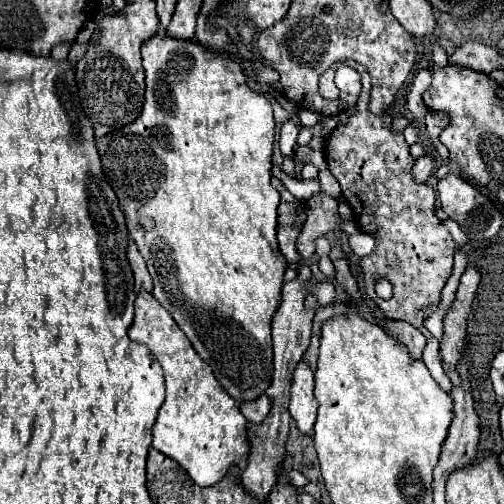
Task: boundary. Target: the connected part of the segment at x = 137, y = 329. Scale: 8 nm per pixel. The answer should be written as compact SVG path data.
M138 292L134 310L136 310L134 322L128 330L128 336L130 340L140 342L150 348L154 358L160 362L164 370L164 380L166 380L166 400L162 408L158 410L158 418L152 428L152 446L160 450L162 454L166 454L168 458L176 460L190 474L190 478L194 478L194 484L212 486L228 474L228 468L232 464L240 464L240 460L248 456L246 436L242 436L242 432L246 430L246 418L240 414L238 404L224 392L220 382L214 378L210 366L192 348L190 340L180 330L180 326L174 322L170 312L162 308L162 304L150 292Z

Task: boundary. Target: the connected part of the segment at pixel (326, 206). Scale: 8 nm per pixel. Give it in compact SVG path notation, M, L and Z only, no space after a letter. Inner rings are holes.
M318 192L306 204L308 218L306 218L304 228L302 228L300 236L298 236L298 250L300 250L304 260L314 256L314 238L318 238L318 236L322 236L326 232L332 232L334 228L340 228L340 230L344 230L348 234L360 232L360 226L354 220L344 222L340 218L338 204L342 200L344 200L342 196L332 198L332 196L324 194L324 192Z

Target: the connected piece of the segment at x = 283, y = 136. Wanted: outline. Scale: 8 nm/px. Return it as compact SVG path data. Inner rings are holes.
M288 120L288 122L284 122L284 124L282 124L282 128L280 128L280 138L278 138L282 156L290 156L290 158L294 158L296 136L298 136L298 128L296 128L290 120Z

